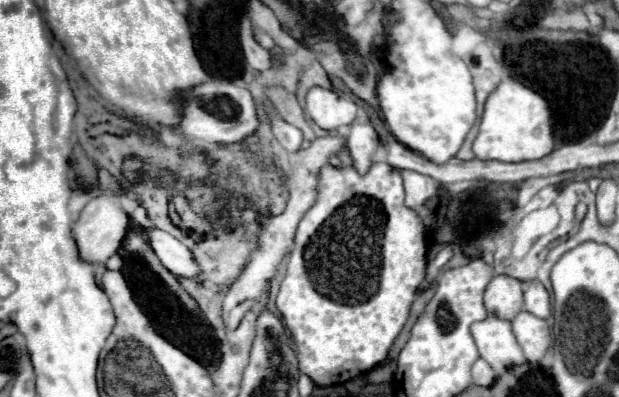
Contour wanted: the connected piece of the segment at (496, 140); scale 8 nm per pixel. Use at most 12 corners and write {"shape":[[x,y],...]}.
{"shape":[[508,78],[486,100],[474,154],[554,150],[548,102]]}

